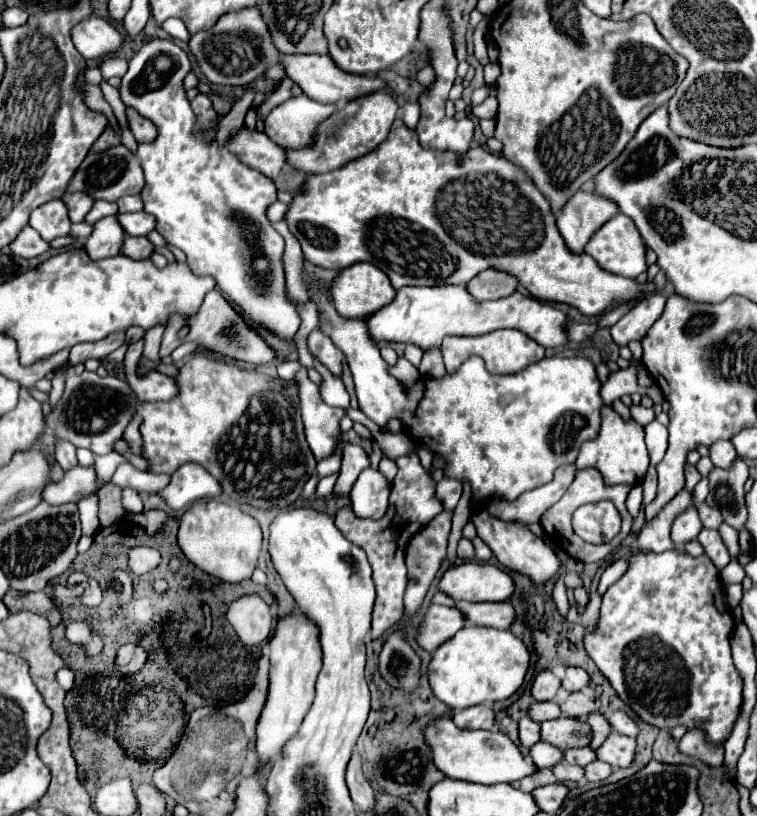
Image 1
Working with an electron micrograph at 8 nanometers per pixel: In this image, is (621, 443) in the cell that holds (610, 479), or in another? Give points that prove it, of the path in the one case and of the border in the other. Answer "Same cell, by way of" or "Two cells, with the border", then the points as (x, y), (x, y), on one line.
Same cell, by way of (618, 461)

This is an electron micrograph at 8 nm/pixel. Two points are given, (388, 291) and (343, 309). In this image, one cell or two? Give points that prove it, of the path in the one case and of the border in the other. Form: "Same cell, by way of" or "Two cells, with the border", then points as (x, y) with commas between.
Same cell, by way of (383, 296)

